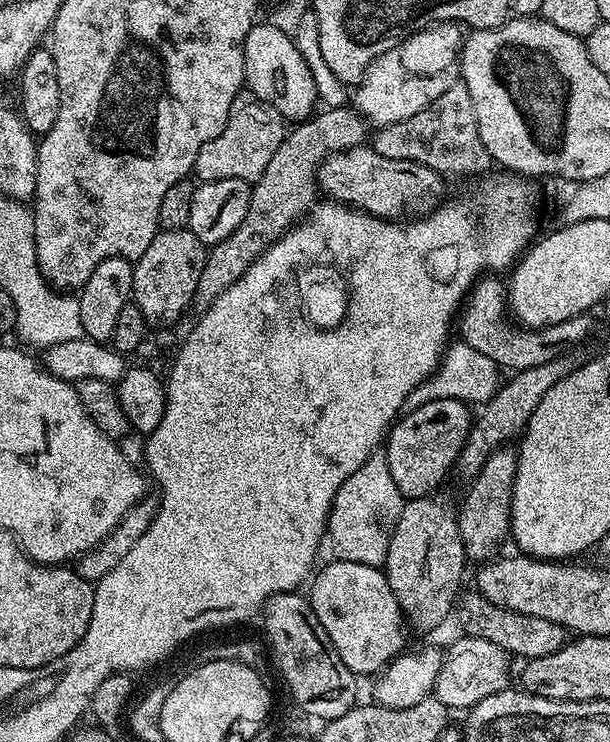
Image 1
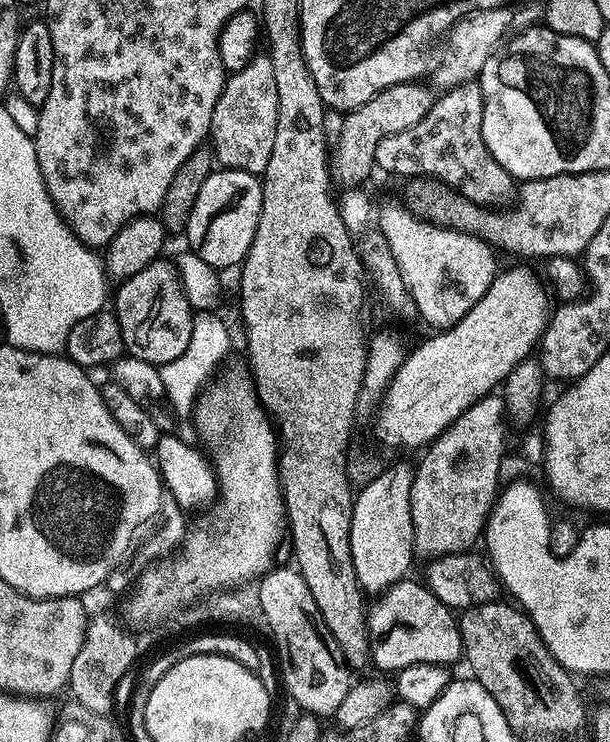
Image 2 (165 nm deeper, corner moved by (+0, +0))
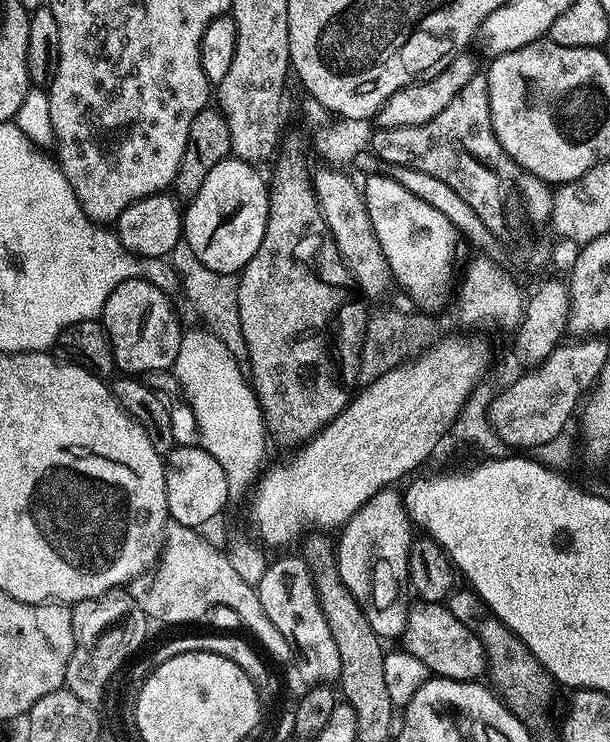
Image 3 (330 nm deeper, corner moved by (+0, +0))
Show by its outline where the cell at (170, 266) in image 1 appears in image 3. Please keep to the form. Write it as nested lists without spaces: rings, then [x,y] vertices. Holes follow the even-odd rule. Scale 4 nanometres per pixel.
[[[142,279],[127,280],[114,286],[110,298],[106,298],[102,323],[104,333],[108,335],[108,344],[112,347],[112,357],[121,373],[167,372],[173,367],[182,331],[168,300],[171,300],[169,293]]]

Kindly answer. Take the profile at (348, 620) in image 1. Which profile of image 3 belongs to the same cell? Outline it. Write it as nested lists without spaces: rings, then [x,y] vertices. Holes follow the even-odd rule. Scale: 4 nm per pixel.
[[[443,603],[416,604],[408,609],[408,626],[402,637],[403,647],[414,654],[426,667],[429,673],[445,676],[448,680],[476,682],[482,674],[489,671],[489,659],[475,631],[454,618],[454,615]]]

